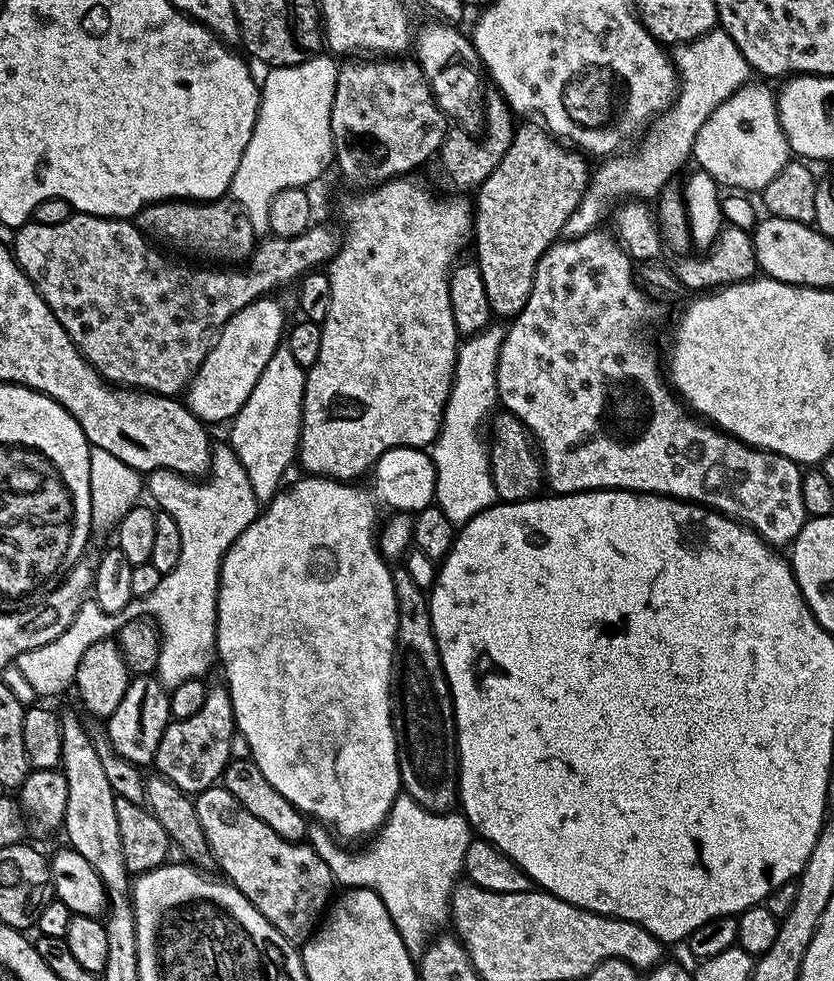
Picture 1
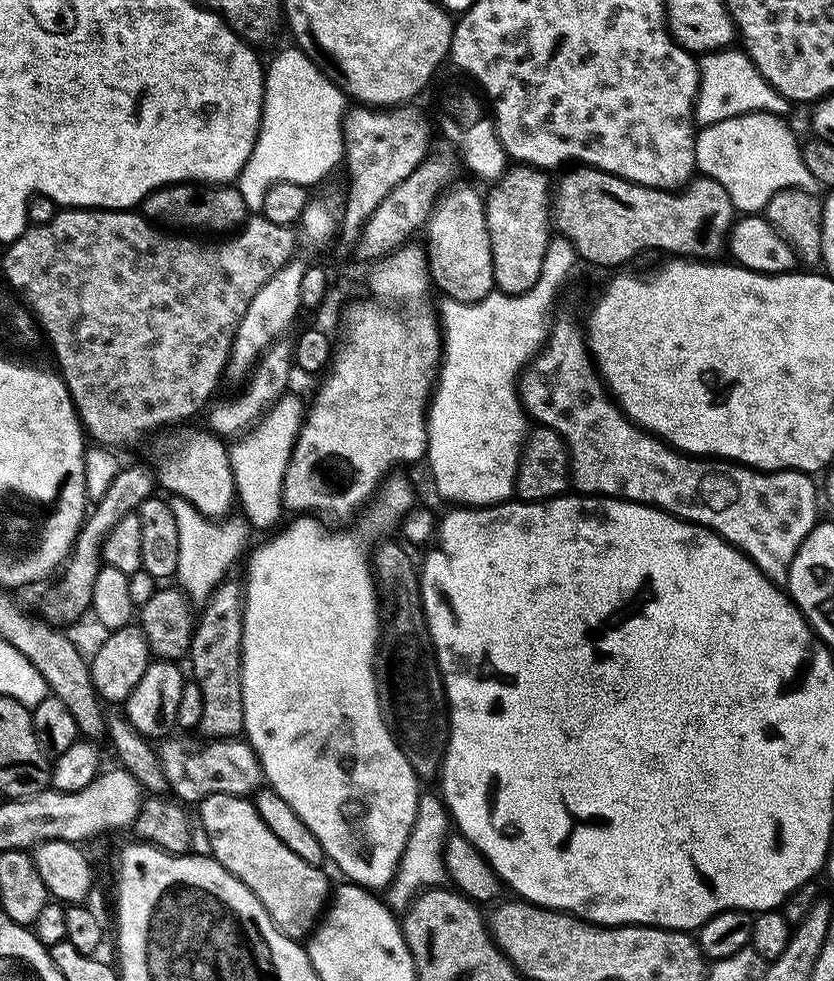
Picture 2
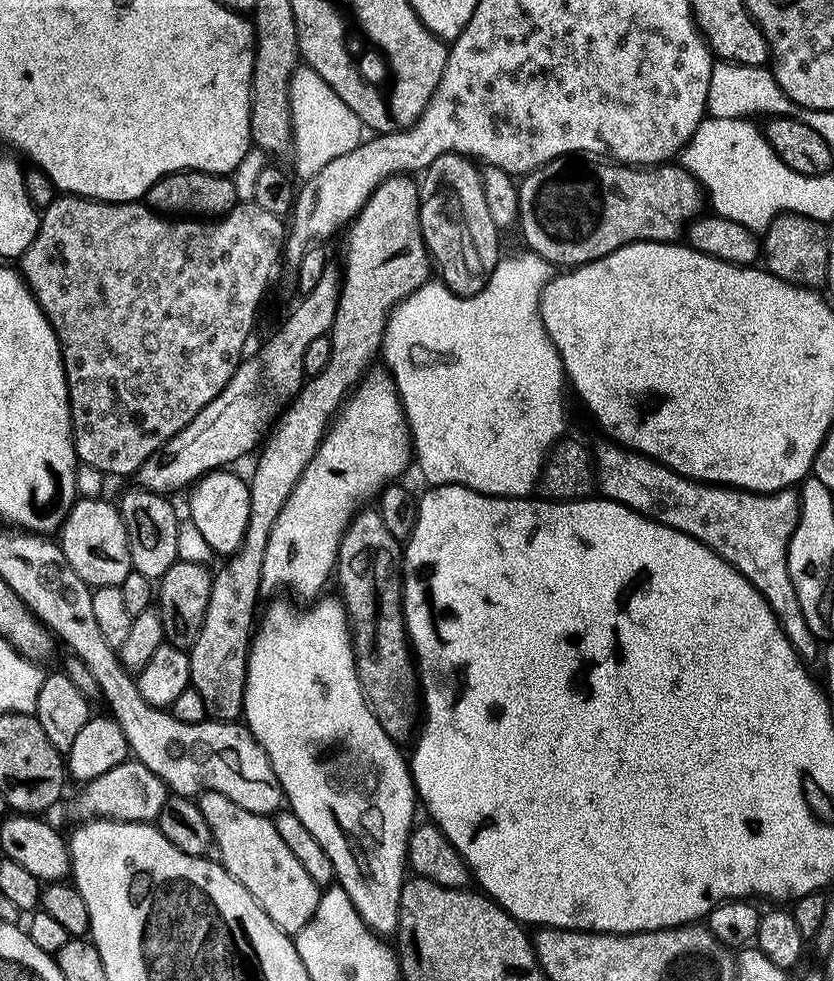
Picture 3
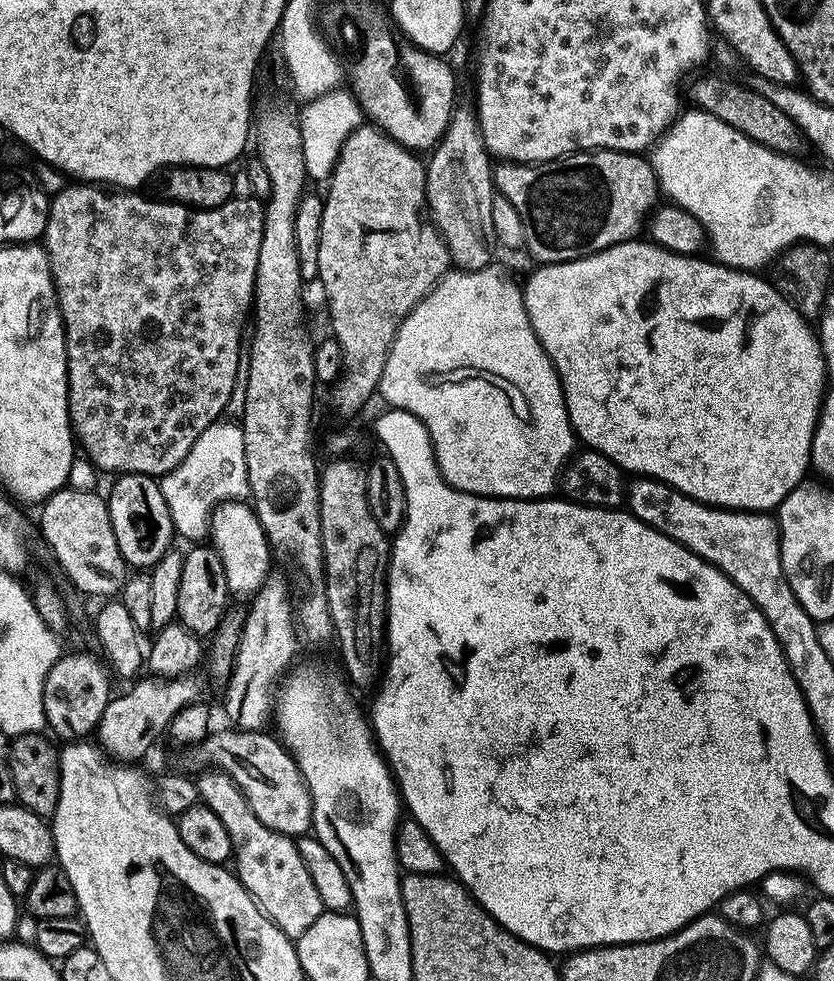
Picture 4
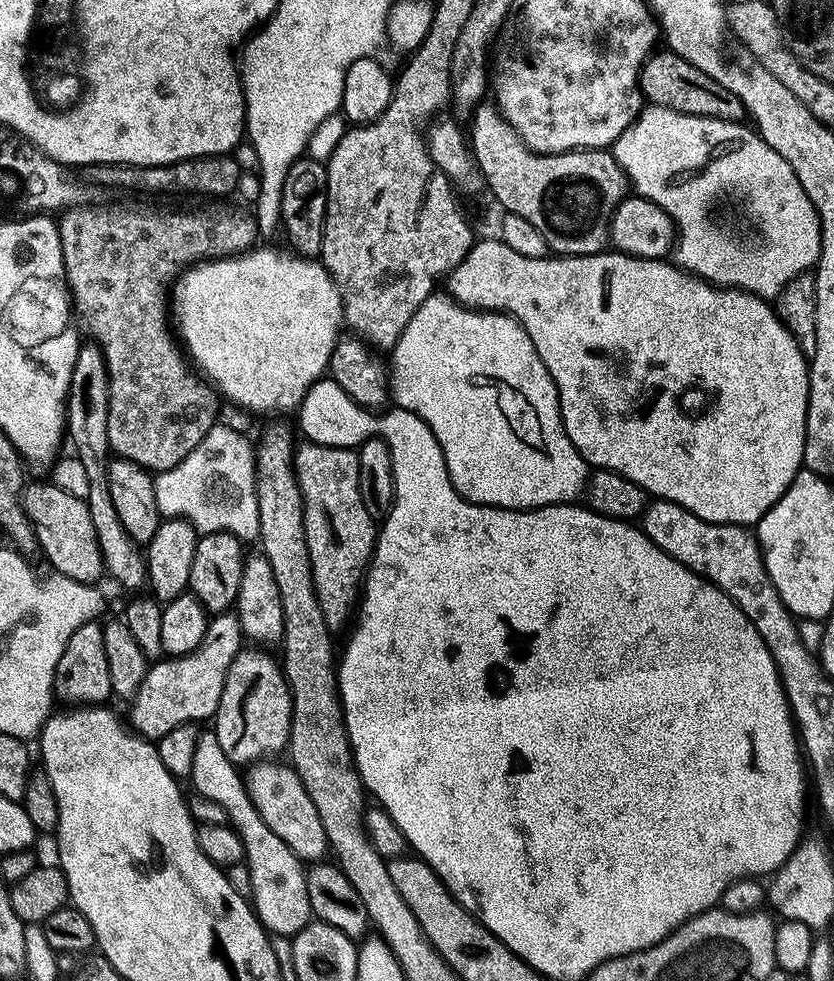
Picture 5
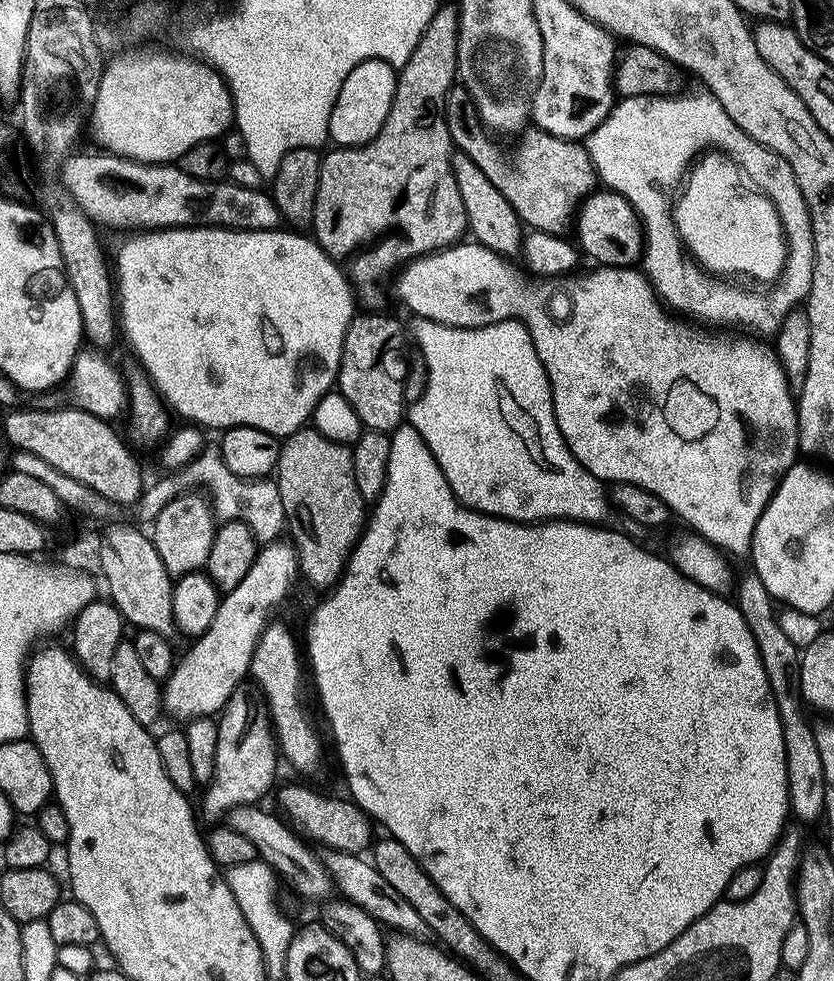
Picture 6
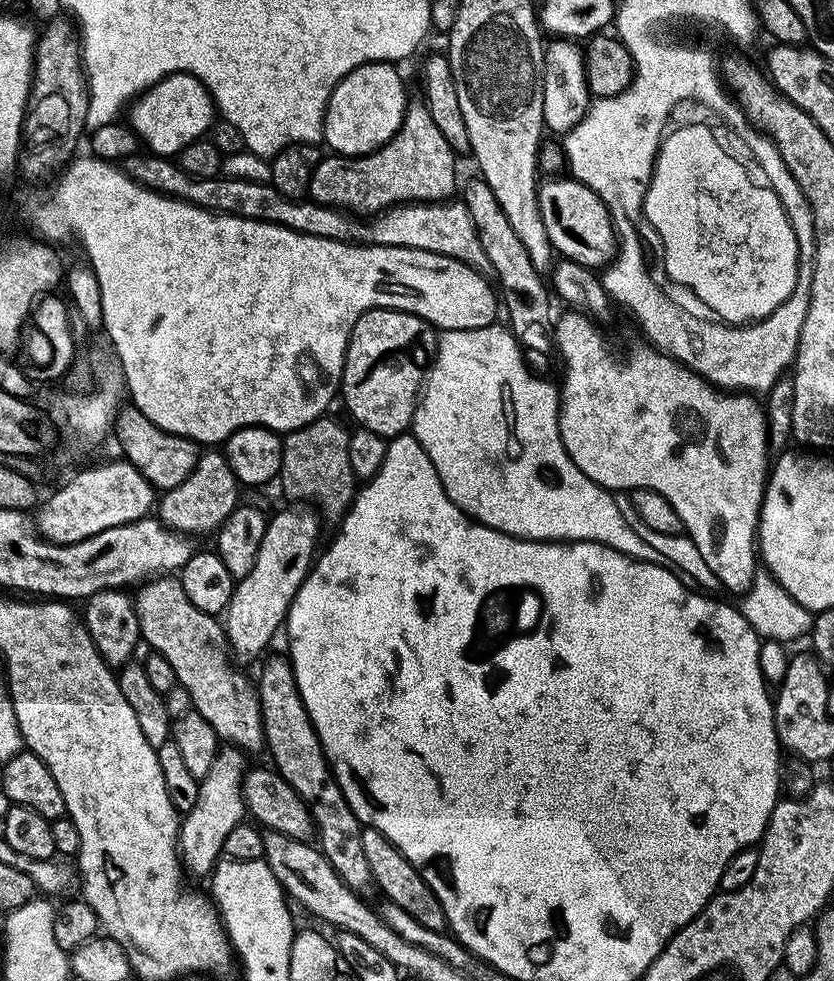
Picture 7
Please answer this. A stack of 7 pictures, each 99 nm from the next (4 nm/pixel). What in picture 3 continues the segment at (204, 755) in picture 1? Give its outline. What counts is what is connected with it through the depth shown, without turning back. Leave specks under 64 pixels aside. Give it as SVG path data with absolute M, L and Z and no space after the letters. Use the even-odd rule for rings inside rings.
M250 516L240 549L227 557L220 569L215 569L210 588L210 602L206 602L206 618L202 618L202 630L198 630L198 638L194 646L187 649L192 679L190 687L198 690L198 694L202 694L202 702L206 702L208 716L214 720L236 722L241 719L244 711L244 687L248 681L248 650L254 635L254 625L258 620L256 603L262 599L260 590L262 562L266 542L270 542L270 530L274 530L275 521L273 516Z

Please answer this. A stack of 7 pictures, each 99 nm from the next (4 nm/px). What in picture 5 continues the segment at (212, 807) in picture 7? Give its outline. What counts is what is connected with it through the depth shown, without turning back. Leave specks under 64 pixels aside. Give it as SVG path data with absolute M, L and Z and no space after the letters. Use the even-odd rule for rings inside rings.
M245 647L230 662L230 670L222 686L222 698L214 717L214 731L226 758L230 758L230 762L237 766L251 766L262 760L279 757L279 752L283 753L288 746L292 729L292 695L288 683L284 681L281 661L277 657L275 660L268 652L271 651Z

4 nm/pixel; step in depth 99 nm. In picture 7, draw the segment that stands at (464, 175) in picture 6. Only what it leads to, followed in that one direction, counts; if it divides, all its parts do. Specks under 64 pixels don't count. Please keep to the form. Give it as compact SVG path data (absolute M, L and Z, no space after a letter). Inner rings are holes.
M475 178L465 188L463 185L462 202L466 210L470 210L470 218L478 230L478 242L482 242L482 250L486 250L488 268L496 271L495 283L501 289L505 288L505 292L502 292L502 308L503 311L504 308L508 311L507 327L511 328L521 348L527 353L526 359L529 365L533 369L544 370L540 369L548 364L544 356L553 355L554 352L553 297L550 295L549 285L542 273L534 268L530 254L518 240L518 235L514 234L509 219L502 212L498 200L494 198L493 191L484 179ZM548 292L550 297L548 297Z

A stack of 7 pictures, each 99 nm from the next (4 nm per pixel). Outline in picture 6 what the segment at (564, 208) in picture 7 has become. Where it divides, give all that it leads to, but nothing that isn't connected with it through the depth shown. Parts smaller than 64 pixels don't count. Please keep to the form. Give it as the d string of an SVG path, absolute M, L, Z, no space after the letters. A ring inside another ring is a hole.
M593 190L582 203L574 217L575 243L579 251L596 260L597 265L610 268L626 268L641 259L644 250L644 226L636 211L622 198L622 194L611 190Z

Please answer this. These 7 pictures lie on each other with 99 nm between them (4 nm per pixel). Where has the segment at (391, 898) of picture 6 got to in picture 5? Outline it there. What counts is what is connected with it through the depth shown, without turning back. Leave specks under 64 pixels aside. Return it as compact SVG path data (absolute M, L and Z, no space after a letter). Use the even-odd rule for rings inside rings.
M275 759L259 761L247 769L246 783L248 793L262 818L294 850L294 854L302 862L320 862L329 855L330 849L326 830L322 826L322 818L318 814L318 806L310 802L310 794L306 794L306 786L302 786L302 778L287 763L276 764Z

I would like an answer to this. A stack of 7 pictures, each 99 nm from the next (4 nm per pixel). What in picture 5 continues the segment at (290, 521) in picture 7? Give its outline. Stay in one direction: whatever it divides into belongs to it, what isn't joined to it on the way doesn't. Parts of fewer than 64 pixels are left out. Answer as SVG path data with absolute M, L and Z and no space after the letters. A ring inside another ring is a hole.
M216 614L208 621L204 641L185 656L161 658L149 667L132 704L132 724L139 735L153 742L161 740L174 726L211 721L222 698L222 686L230 662L242 651L240 622L232 614Z

